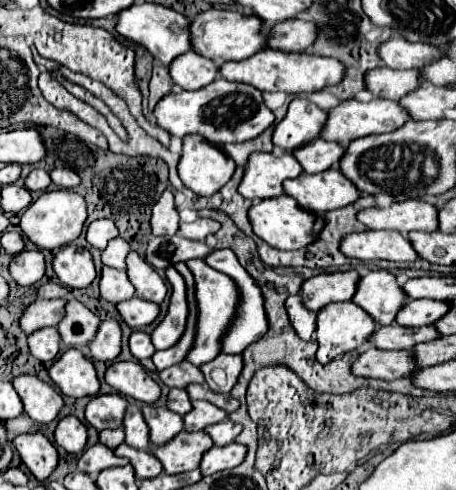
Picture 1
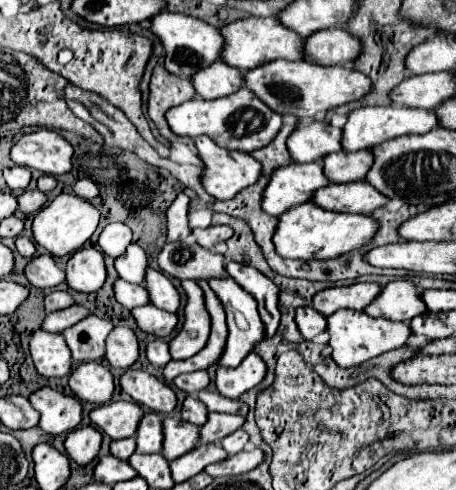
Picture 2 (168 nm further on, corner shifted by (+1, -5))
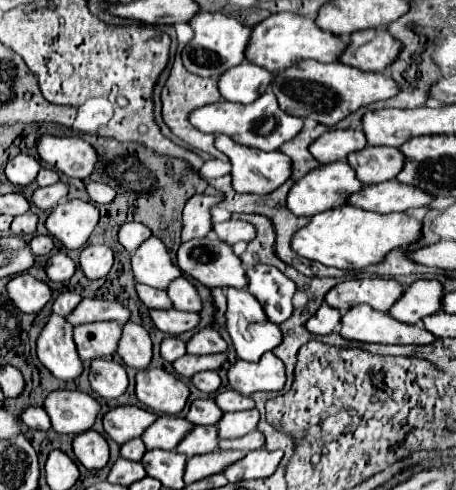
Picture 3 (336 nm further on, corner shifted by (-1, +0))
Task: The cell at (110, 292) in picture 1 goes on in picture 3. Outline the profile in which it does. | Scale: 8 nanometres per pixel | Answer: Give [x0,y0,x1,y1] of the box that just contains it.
[137,283,173,309]

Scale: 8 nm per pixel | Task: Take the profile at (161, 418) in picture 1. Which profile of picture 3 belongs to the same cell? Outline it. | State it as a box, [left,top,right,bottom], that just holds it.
[177,425,219,457]

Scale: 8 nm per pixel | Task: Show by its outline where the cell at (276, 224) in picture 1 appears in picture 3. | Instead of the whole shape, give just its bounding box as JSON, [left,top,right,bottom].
[293,205,423,271]

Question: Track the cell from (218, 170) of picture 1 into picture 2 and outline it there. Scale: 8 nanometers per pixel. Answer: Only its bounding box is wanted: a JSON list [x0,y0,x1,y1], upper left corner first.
[195,136,261,200]

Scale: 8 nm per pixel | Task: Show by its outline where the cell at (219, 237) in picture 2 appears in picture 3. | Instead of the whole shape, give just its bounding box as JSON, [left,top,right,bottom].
[213,219,255,245]

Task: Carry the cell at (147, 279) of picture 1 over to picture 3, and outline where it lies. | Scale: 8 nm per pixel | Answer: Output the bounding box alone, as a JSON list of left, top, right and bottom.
[167,277,203,313]

